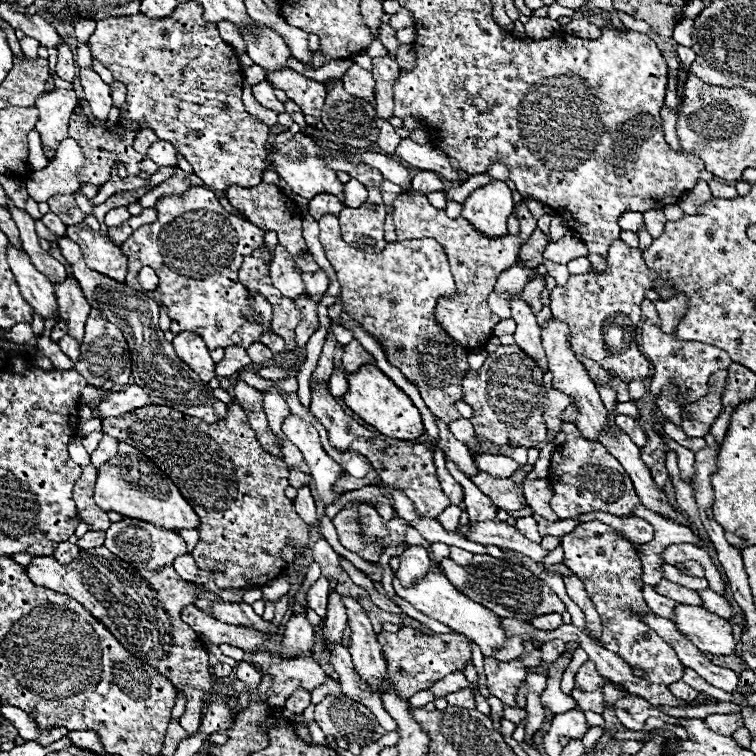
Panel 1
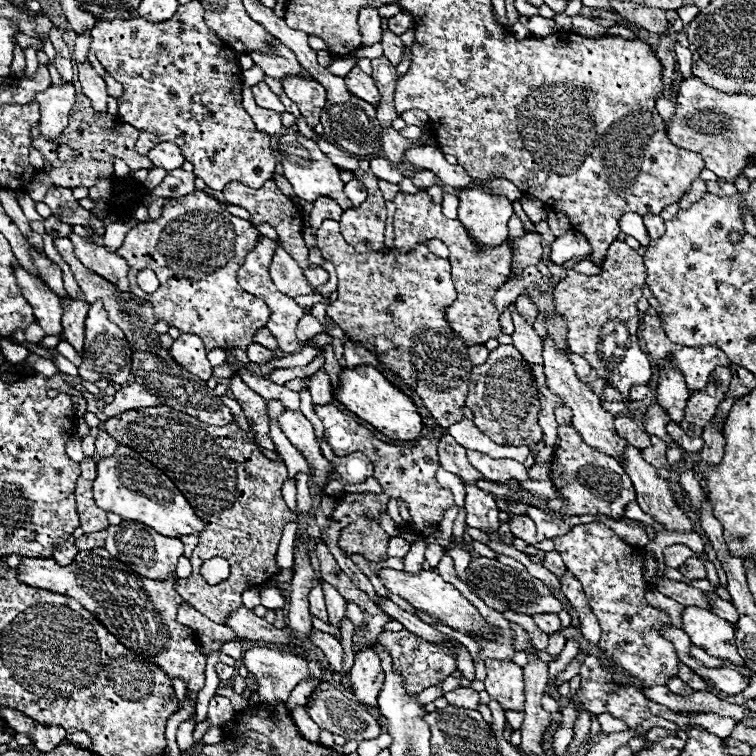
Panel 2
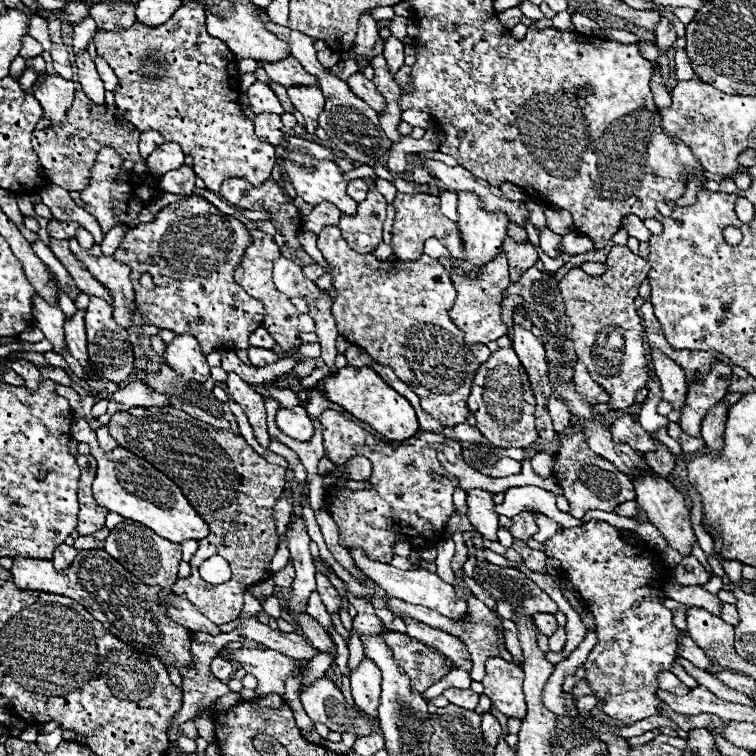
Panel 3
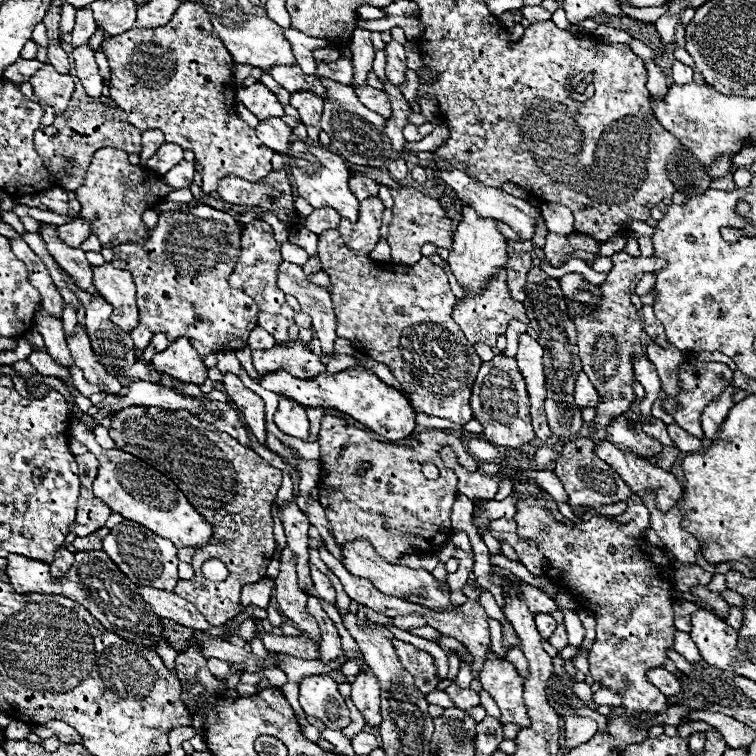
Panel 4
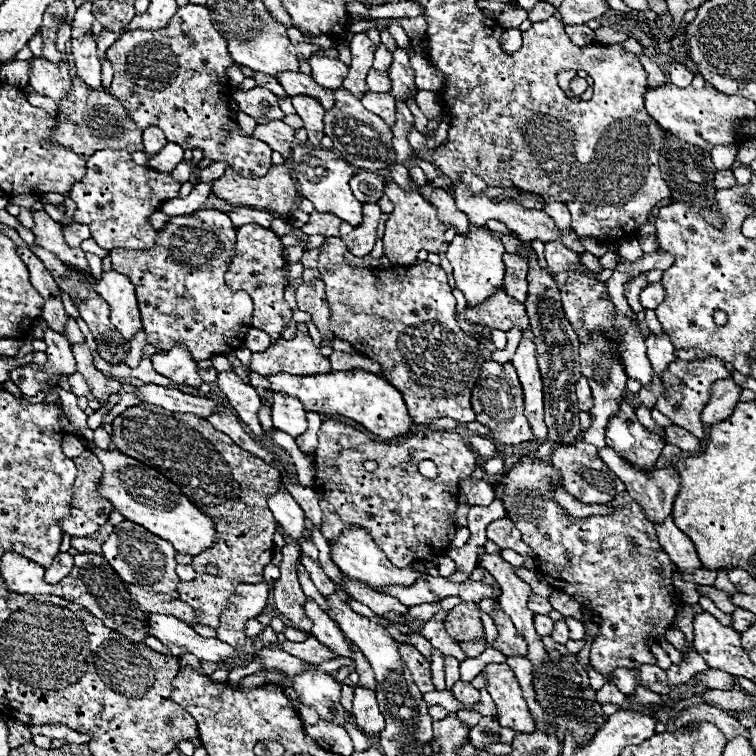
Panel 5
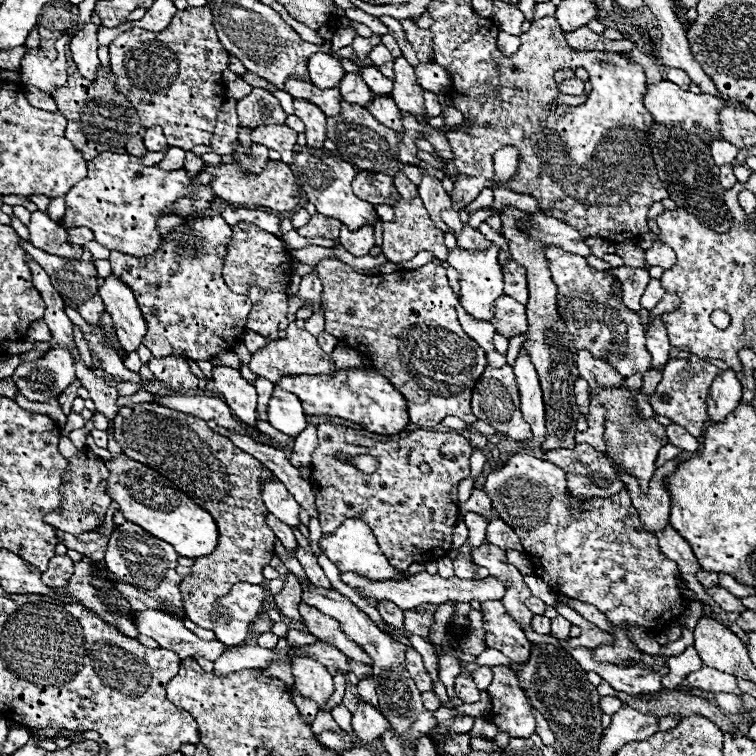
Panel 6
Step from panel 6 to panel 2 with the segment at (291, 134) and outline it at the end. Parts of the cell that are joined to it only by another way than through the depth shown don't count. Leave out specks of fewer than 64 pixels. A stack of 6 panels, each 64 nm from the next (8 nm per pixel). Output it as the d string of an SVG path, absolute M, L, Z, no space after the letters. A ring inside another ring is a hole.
M244 88L242 90L242 102L244 102L244 110L252 116L252 120L256 122L256 128L262 130L262 132L268 132L270 136L278 134L282 124L280 124L280 114L272 112L272 110L266 110L266 108L260 108L254 100L252 100L252 92L250 88Z

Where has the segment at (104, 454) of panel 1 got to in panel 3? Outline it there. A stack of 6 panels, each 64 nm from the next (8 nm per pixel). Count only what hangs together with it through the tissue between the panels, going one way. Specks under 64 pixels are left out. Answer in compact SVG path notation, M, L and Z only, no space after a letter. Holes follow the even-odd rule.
M106 426L98 428L98 430L96 430L96 436L98 436L98 444L100 444L100 448L102 448L104 452L112 452L112 450L118 446L116 440L112 440L112 436L108 434L108 428L106 428Z

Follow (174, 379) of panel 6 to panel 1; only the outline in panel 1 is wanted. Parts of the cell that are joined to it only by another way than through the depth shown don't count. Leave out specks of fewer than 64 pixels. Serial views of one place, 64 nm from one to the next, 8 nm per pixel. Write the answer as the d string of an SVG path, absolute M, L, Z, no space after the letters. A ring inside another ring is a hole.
M180 332L172 340L176 354L202 378L202 382L210 382L216 372L214 372L214 360L210 358L210 352L204 344L204 340L192 332Z

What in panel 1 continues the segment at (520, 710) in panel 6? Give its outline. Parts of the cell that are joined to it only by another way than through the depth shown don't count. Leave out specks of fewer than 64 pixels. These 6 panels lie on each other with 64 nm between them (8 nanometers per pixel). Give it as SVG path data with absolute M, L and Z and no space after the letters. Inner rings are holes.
M484 658L484 670L490 694L500 698L506 706L516 708L516 694L526 678L526 666L520 660L500 662L496 658Z

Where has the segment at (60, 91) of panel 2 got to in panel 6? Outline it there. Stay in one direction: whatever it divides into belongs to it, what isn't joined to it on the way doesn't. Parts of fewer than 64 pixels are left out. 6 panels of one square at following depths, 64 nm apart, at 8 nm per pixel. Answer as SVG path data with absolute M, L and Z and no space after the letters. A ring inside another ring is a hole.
M63 34L56 40L58 60L48 60L40 50L28 50L20 62L22 82L26 86L40 88L48 96L52 96L56 88L66 84L68 82L68 63L65 51L70 38L68 34Z

